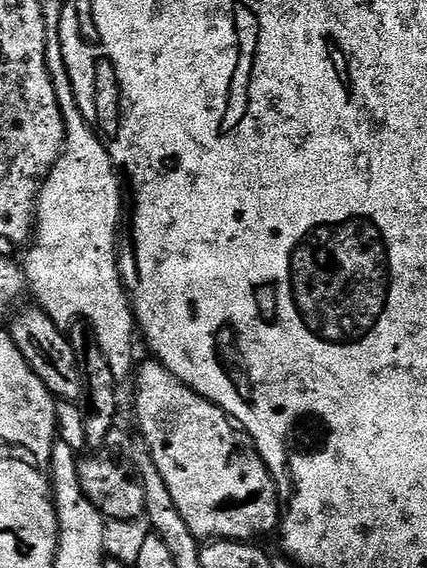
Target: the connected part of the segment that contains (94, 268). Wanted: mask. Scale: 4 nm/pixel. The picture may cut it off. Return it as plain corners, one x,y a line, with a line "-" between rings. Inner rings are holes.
50,31
46,34
46,58
48,59
48,71
52,75
52,83
56,87
56,99
60,103
60,111
62,118
66,124
66,145
62,148
62,154
58,157
58,162
52,167
52,171
41,182
38,191
38,203
36,206
36,228
32,234
32,244
25,250
26,258
21,258
20,264
23,273
26,274
27,282
29,282
28,289
34,297
37,304
48,316
55,321
57,325
69,327
75,321
83,320
87,325
92,326
94,334
98,340
100,351
104,351
104,355
108,359
108,367
112,371
115,382
122,383
126,376
133,374
136,369
136,360
134,361
134,333
136,337
136,318
134,316
134,306
132,304
131,294
126,292
125,285
122,284
122,272
118,270
118,251
120,242
118,242
118,220
122,217
122,185
118,182
120,178
119,170
116,168
114,160
110,157
110,152
106,149
106,143
101,136
96,132
95,126
88,120
87,114
76,103
76,95
74,88
70,82
70,76
66,70
64,63
64,51
60,43
60,35
56,31

